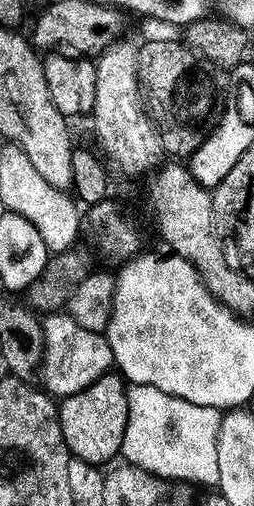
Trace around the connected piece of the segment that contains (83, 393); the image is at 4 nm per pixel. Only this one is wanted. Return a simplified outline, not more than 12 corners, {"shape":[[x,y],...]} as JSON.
{"shape":[[114,380],[73,389],[58,407],[71,458],[119,457],[126,397]]}

